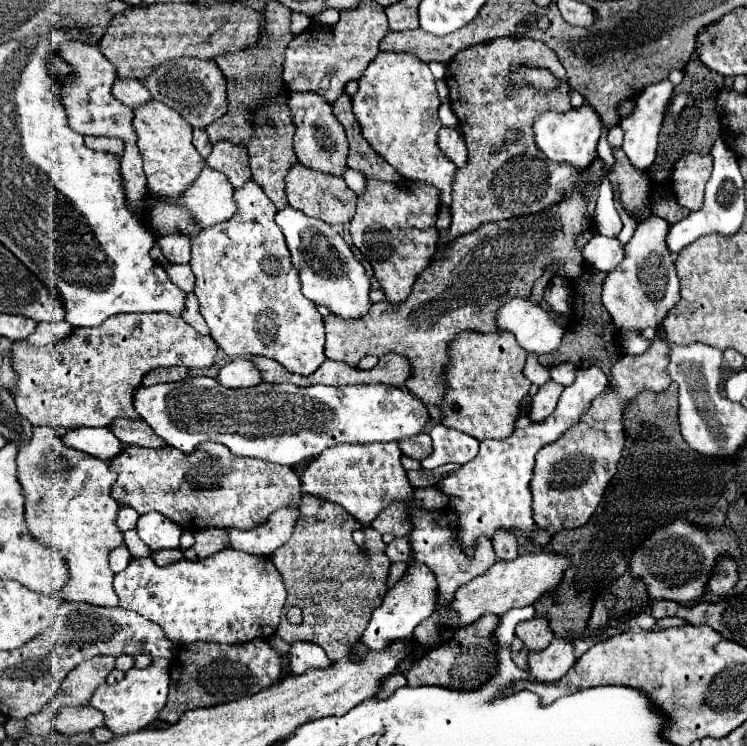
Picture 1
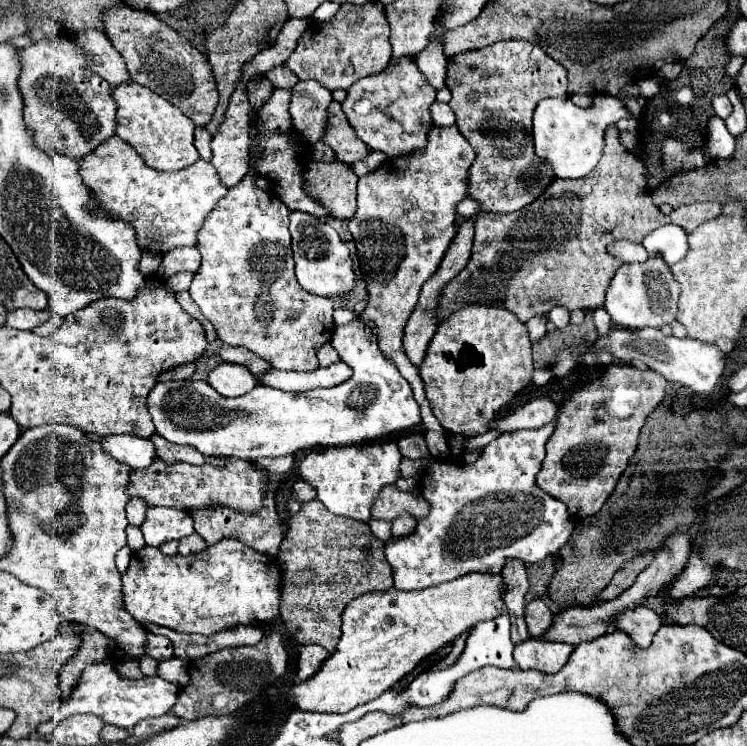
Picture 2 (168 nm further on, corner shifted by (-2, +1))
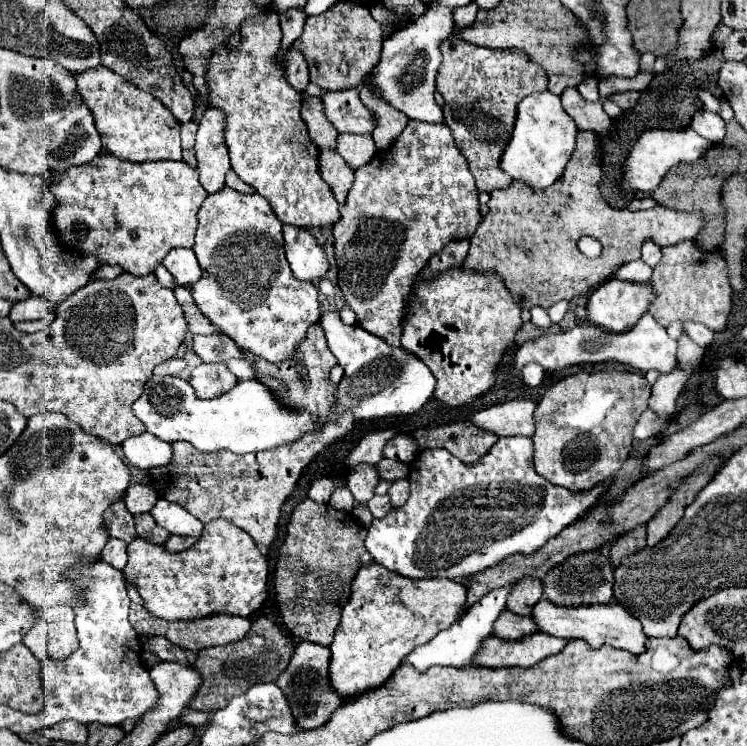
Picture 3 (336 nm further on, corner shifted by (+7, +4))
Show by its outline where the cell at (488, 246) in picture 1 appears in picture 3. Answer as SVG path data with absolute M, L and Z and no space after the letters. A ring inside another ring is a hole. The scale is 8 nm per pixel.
M578 132L572 160L568 162L564 176L556 180L552 188L546 188L544 192L528 192L524 184L512 182L504 190L494 190L488 202L488 214L484 216L476 234L470 238L470 250L464 260L464 268L498 272L504 278L504 284L512 292L518 306L528 310L532 306L542 306L544 310L548 310L560 300L578 298L590 286L602 282L606 276L616 272L622 264L638 260L642 244L646 240L652 240L656 246L670 246L684 240L692 240L692 236L700 232L700 216L688 216L688 212L672 212L660 206L640 212L610 208L600 194L602 164L600 160L596 160L596 148L600 148L596 132ZM582 236L594 236L602 242L602 254L598 258L586 258L578 250L578 240Z

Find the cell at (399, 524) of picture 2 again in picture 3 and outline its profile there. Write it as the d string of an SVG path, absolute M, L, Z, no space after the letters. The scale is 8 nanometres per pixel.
M406 478L392 482L392 486L390 486L390 490L388 490L388 496L390 496L394 508L404 506L406 500L408 500L408 494L410 494L410 482L408 482Z

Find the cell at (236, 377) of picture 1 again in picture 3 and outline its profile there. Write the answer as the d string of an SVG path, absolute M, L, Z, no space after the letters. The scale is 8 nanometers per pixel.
M200 364L192 370L190 384L198 398L216 398L236 384L236 376L224 364Z

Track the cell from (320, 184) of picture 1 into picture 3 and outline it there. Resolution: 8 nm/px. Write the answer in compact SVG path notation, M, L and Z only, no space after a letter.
M322 150L320 152L320 172L324 180L330 184L338 204L344 204L346 194L354 180L354 170L350 168L350 164L336 150Z

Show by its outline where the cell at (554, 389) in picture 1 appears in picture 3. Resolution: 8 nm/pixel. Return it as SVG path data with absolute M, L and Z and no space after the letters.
M510 400L494 404L470 416L474 424L496 432L498 436L532 436L534 434L534 410L532 400Z

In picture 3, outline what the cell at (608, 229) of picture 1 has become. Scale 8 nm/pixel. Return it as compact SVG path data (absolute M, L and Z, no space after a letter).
M644 244L642 248L642 260L654 268L660 262L660 248L656 248L656 244Z

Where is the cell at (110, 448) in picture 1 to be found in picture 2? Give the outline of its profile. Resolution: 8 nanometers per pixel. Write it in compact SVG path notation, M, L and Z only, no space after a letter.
M105 435L99 437L99 443L105 453L109 453L119 463L125 463L133 469L149 467L155 459L155 447L149 439L135 435Z

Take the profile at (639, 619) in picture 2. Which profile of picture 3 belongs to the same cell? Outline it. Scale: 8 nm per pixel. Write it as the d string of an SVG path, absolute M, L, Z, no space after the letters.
M546 598L536 602L530 612L534 624L540 632L558 636L564 640L584 640L590 648L600 648L604 644L620 650L628 650L632 654L646 652L646 634L642 632L642 624L618 604L600 604L600 606L580 606L580 608L562 608L550 604Z

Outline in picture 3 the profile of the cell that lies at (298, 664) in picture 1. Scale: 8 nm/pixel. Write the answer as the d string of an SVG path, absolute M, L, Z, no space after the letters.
M302 640L296 646L296 652L294 652L288 668L276 678L276 684L284 692L288 704L290 704L292 716L296 720L296 726L300 730L312 730L312 728L326 724L332 716L332 710L336 710L342 704L342 700L338 698L338 694L334 692L334 688L330 684L328 664L330 664L330 648L328 646Z

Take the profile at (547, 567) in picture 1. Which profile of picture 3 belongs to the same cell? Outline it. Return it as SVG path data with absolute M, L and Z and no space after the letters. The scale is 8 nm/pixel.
M378 562L362 566L352 580L352 594L330 644L334 690L340 696L354 696L384 684L412 648L426 644L460 618L460 604L464 604L464 588L456 580L406 578Z

